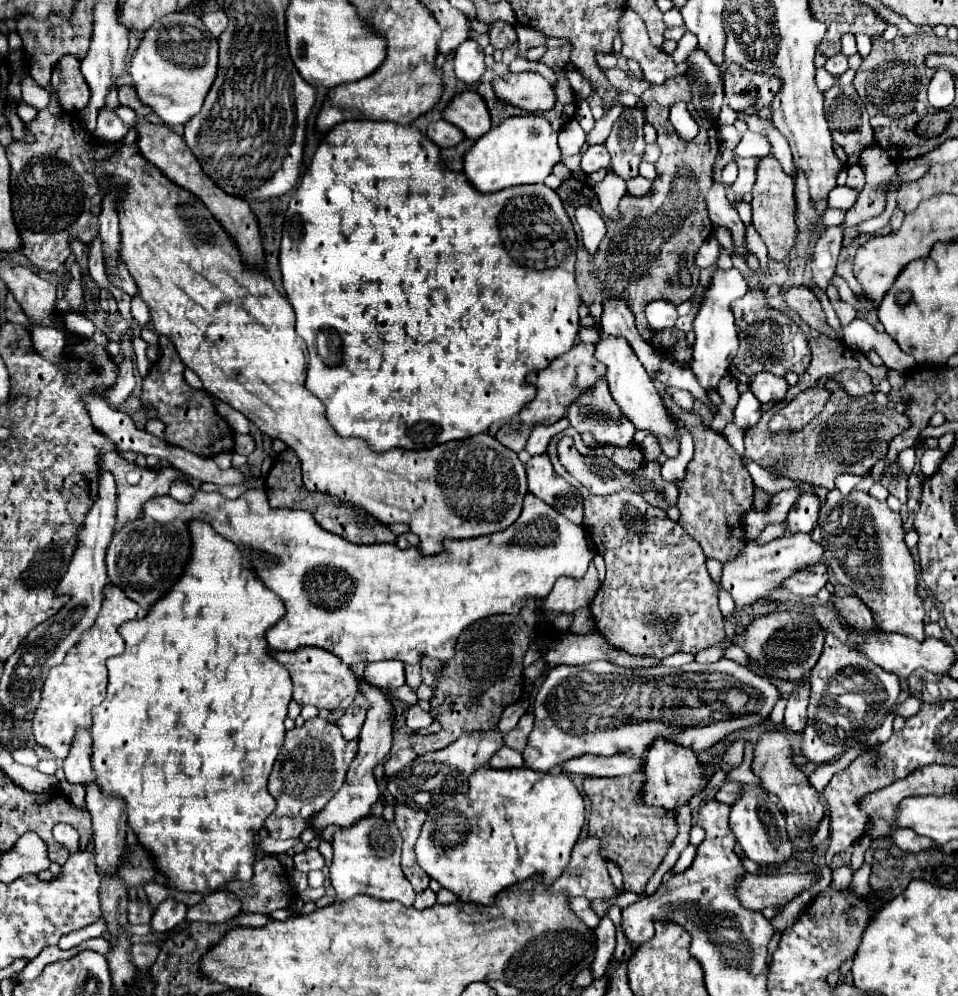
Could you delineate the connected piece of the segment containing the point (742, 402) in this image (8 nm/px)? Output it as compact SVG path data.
M750 392L742 394L740 400L738 400L738 406L734 410L734 424L738 428L746 430L746 428L754 426L760 420L760 416L762 416L760 402L756 402L756 398Z

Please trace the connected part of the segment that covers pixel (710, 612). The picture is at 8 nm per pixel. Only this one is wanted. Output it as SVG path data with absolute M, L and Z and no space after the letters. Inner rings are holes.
M618 492L618 494L602 496L602 502L584 502L584 528L588 530L590 540L593 540L593 544L596 546L596 552L602 554L602 558L604 558L604 562L606 562L606 578L604 578L604 582L602 582L602 586L600 586L596 598L592 600L590 610L592 610L596 628L604 634L606 642L608 642L612 648L624 650L624 652L634 654L634 656L636 656L636 654L642 654L642 656L652 656L652 658L666 658L666 656L672 656L672 654L676 654L676 652L696 654L696 652L700 652L700 650L704 650L704 648L708 648L708 646L712 646L712 644L716 644L716 642L720 642L720 640L724 638L724 618L722 618L722 614L720 614L720 610L718 610L718 598L716 598L718 588L716 588L716 584L712 582L712 578L710 578L710 574L708 574L708 570L706 570L706 556L704 556L704 552L700 550L698 542L696 542L694 538L690 538L690 536L686 534L686 530L680 528L678 522L672 522L672 520L666 516L664 510L650 506L650 504L642 498L642 494ZM648 612L656 612L656 614L658 614L658 612L674 612L674 614L680 618L680 626L676 628L676 632L672 634L670 640L660 640L656 634L650 634L650 626L646 626L646 622L648 622Z

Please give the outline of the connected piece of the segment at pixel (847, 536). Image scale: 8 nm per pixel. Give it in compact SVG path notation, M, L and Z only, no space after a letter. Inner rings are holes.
M862 490L848 496L828 496L812 538L824 546L824 564L828 564L836 580L852 588L872 608L880 630L914 638L924 634L924 606L916 594L918 572L904 542L900 512L892 512L886 502Z

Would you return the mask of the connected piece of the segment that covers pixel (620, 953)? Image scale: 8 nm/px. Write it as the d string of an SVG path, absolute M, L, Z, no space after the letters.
M620 926L616 928L616 932L618 932L618 934L616 934L616 936L618 936L618 944L616 944L616 950L614 950L614 958L618 958L618 960L628 960L628 958L632 956L632 950L630 950L624 934L620 934Z

